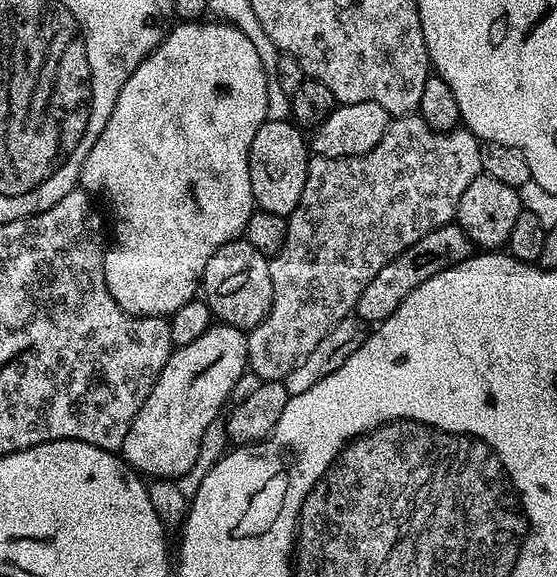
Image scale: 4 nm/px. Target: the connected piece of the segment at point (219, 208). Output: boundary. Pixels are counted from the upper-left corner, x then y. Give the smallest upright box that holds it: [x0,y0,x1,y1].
[78,22,268,318]

